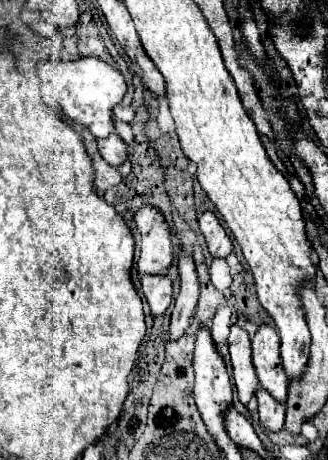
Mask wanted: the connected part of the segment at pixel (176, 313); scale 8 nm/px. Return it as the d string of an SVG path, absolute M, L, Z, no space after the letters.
M180 250L178 270L180 270L180 292L178 292L174 308L172 308L168 340L178 340L186 332L186 328L190 326L190 318L194 316L198 296L200 296L200 282L196 276L194 260L190 256L186 256L184 250Z

